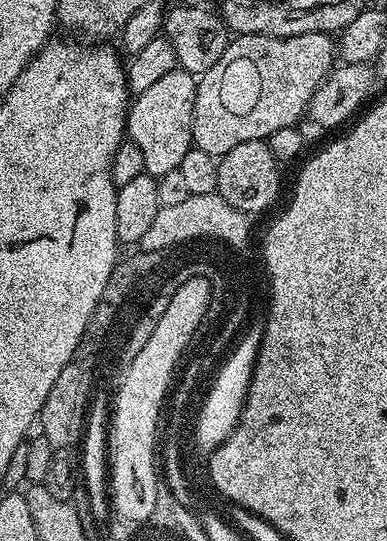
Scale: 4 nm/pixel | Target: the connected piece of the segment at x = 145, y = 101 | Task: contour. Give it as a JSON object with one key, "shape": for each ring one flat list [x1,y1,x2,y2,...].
{"shape":[[176,66,149,86,149,90,138,93,130,101,127,110,126,135,141,150,145,158,146,175,164,178,178,173,181,158,192,148,191,123,195,105,195,86,197,80,191,73]]}

